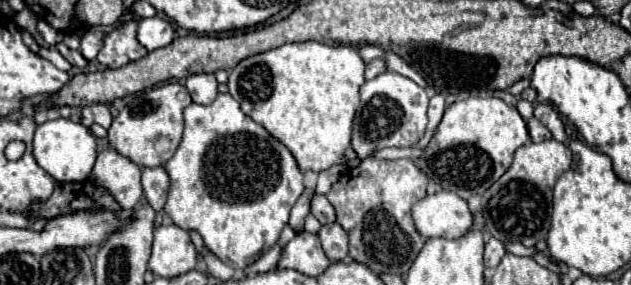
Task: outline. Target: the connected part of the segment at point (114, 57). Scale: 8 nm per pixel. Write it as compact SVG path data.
M132 17L104 37L102 49L96 57L96 61L102 67L118 69L118 67L124 67L126 63L138 61L138 59L148 55L148 51L136 39L138 23L140 23L140 19Z

